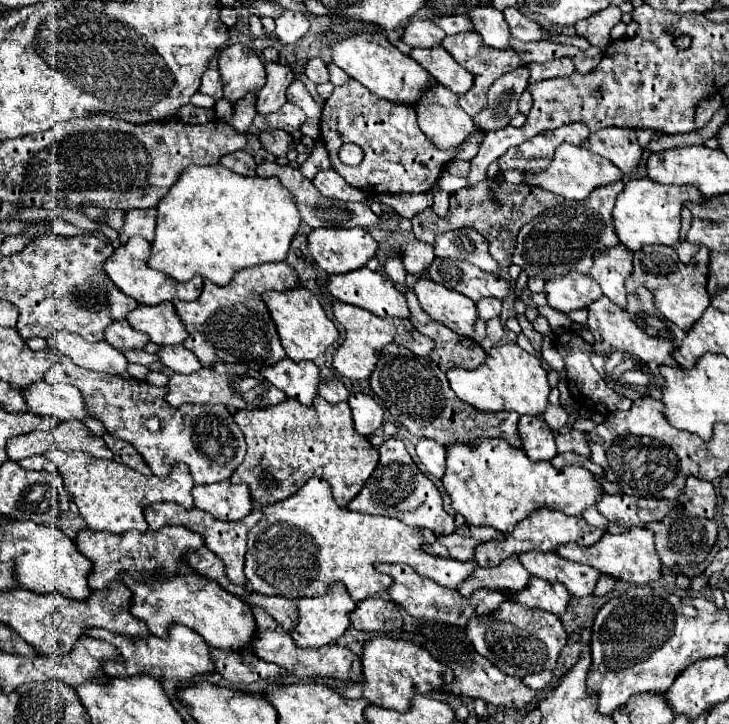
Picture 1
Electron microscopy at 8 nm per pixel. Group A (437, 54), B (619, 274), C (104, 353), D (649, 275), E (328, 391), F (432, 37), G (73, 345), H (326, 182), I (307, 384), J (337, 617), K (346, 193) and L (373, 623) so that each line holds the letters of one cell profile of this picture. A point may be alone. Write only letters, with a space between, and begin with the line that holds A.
A
B
C G
D
E
F
H K
I
J
L

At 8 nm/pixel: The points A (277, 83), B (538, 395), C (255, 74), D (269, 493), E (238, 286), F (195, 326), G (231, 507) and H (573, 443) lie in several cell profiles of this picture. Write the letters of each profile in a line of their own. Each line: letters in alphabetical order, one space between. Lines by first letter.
A
B
C
D
E F
G
H

